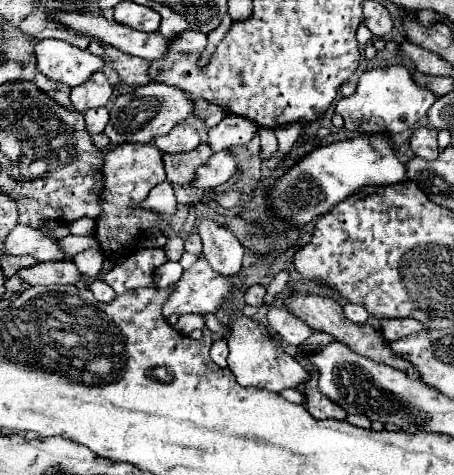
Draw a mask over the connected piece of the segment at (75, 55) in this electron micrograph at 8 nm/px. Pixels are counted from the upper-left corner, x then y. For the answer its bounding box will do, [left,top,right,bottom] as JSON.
[34,38,104,86]

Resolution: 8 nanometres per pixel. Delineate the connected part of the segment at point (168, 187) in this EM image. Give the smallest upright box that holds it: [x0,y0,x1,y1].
[142,182,176,218]

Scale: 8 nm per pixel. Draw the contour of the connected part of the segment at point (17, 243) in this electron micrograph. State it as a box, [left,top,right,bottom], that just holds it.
[2,224,64,262]

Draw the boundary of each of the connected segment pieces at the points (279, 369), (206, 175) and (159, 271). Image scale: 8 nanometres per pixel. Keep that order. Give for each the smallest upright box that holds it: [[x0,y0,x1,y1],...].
[[228,316,308,394],[192,150,236,190],[156,262,182,288]]

